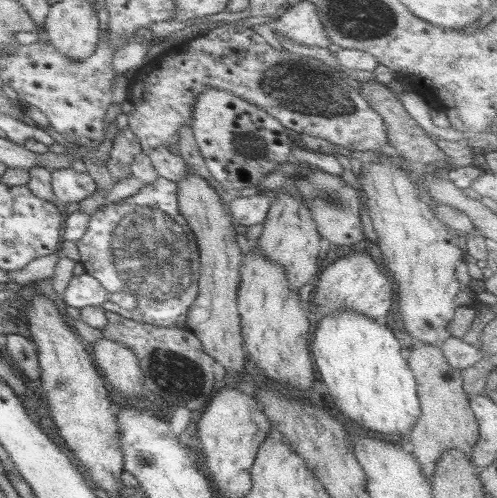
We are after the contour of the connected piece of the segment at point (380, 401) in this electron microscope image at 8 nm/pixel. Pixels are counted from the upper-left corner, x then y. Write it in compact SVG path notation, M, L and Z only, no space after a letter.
M339 310L320 319L310 348L314 364L318 366L316 370L326 384L331 402L360 432L369 432L374 437L386 438L390 442L407 443L408 434L421 413L420 401L415 376L400 353L400 342L392 330L386 328L386 324L378 323L360 312Z

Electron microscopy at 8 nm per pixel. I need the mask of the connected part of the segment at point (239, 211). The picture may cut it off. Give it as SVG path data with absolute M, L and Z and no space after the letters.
M276 196L236 197L228 205L235 222L246 227L263 223Z

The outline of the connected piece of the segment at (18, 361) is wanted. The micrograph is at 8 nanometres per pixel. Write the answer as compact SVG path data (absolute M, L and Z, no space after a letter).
M9 334L6 339L6 348L8 356L14 360L14 364L20 368L27 380L40 379L37 349L30 339L20 334Z

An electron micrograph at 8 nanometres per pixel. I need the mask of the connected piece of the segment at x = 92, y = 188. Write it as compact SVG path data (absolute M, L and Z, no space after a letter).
M73 168L52 171L51 176L51 188L57 200L64 204L78 203L97 191L94 180L87 173L81 174Z

